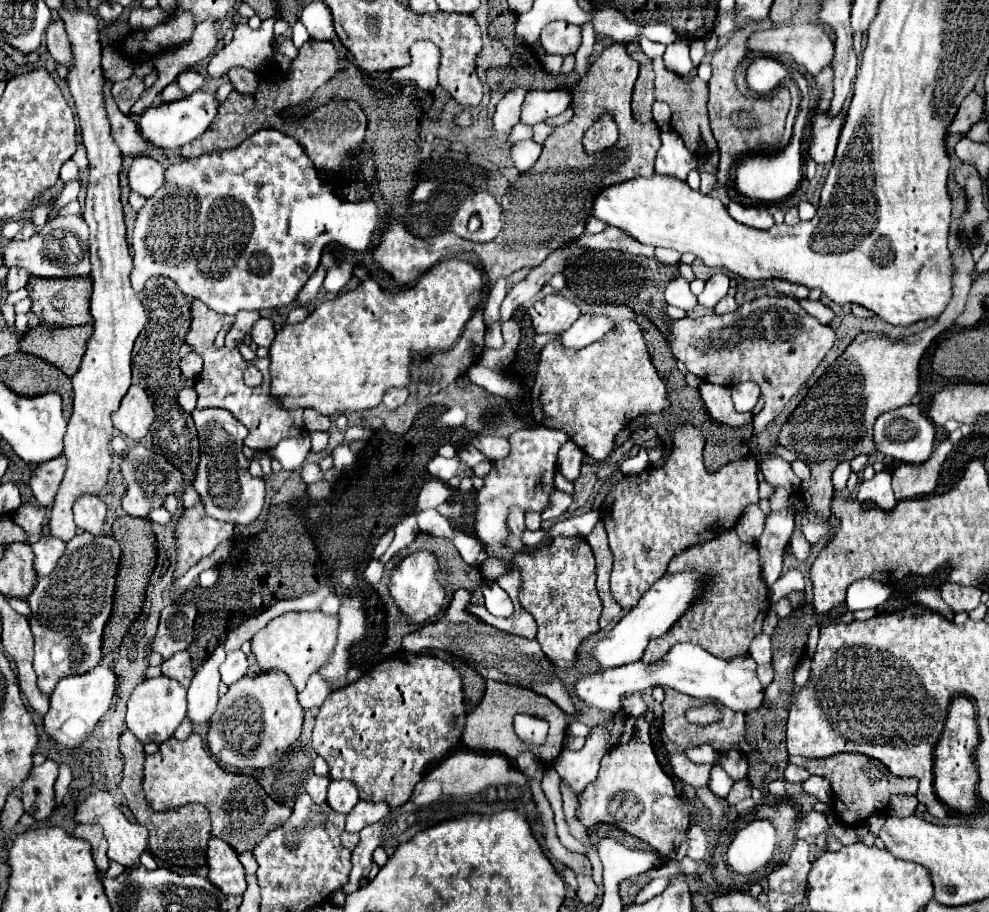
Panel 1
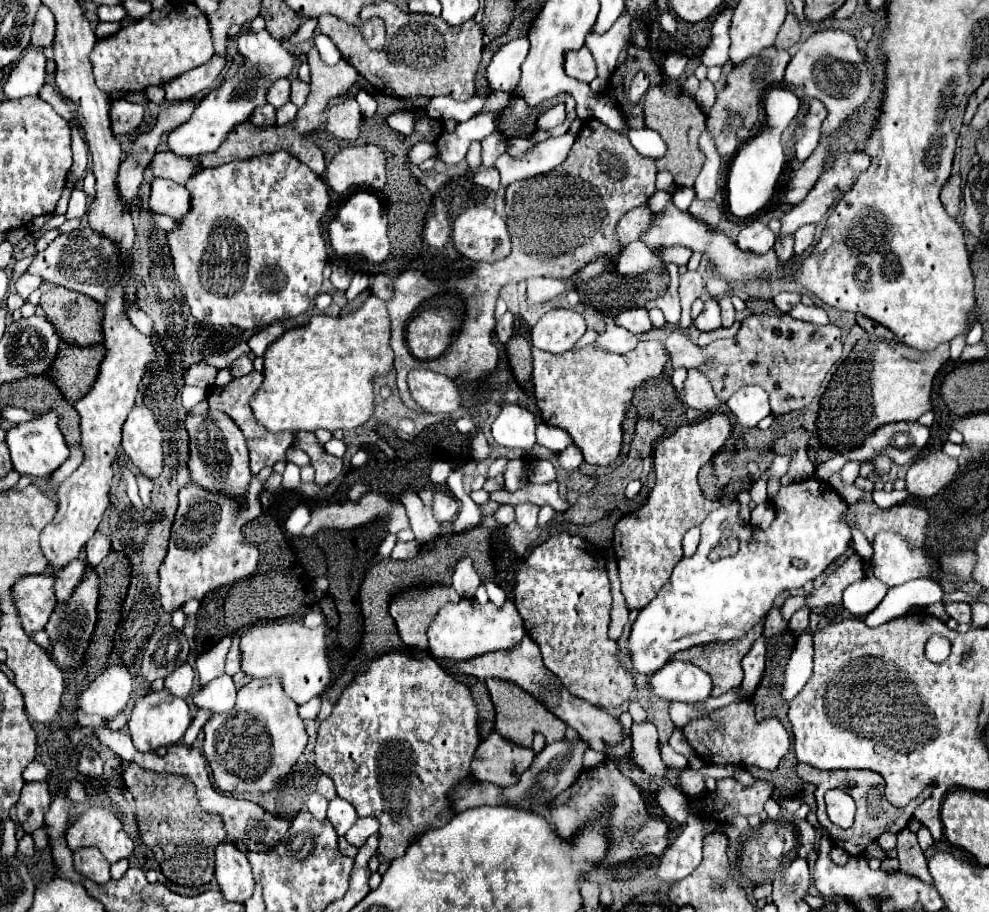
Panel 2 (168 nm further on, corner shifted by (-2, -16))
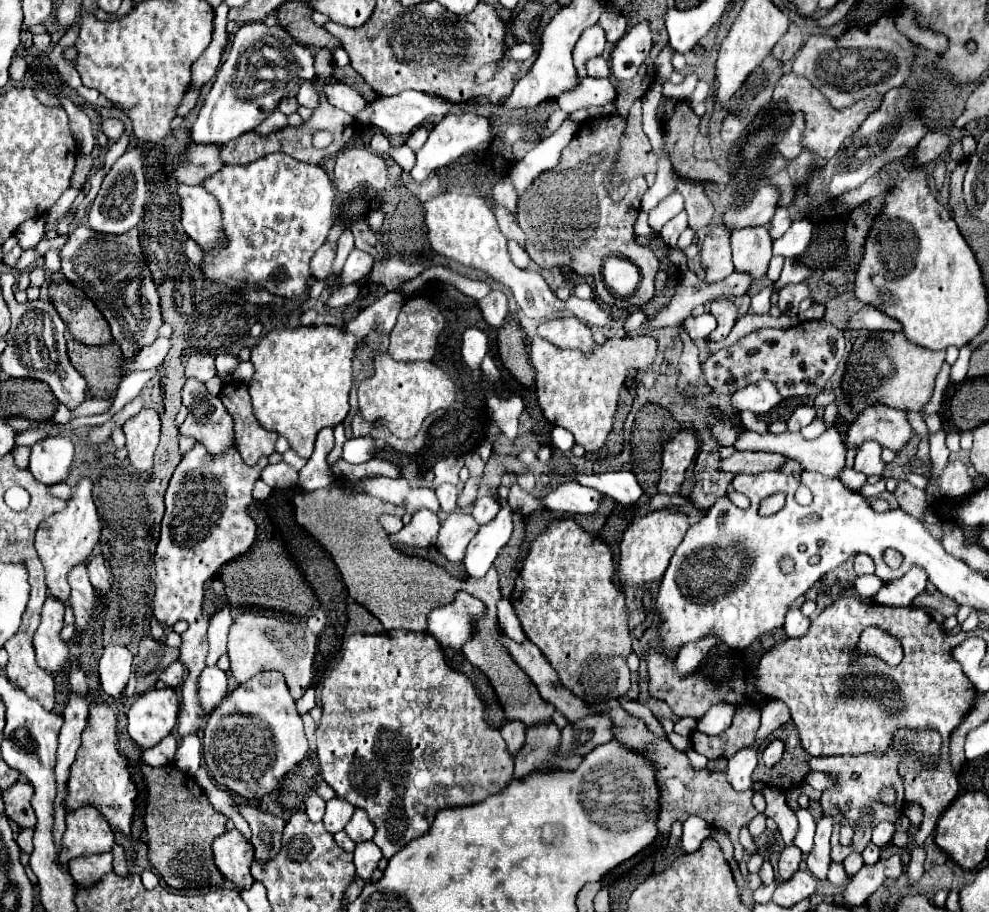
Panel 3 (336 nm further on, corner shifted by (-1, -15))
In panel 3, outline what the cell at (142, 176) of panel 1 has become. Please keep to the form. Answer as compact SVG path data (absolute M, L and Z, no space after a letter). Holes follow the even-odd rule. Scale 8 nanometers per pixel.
M177 185L177 195L181 201L181 225L185 233L203 249L217 245L223 237L217 199L199 185Z

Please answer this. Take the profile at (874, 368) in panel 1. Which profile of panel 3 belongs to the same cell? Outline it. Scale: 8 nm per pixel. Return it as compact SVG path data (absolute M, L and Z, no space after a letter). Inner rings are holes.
M863 333L855 339L847 359L841 389L855 415L871 403L885 403L901 411L917 411L929 403L935 377L945 361L945 351L931 351L911 343L903 333Z

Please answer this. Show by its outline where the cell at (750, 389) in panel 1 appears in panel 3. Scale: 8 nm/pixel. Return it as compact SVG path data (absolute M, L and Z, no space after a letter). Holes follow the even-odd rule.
M759 381L759 383L749 383L743 389L735 391L731 395L731 407L741 413L741 411L751 411L755 415L765 415L769 413L777 403L781 401L781 395L777 387L769 381Z

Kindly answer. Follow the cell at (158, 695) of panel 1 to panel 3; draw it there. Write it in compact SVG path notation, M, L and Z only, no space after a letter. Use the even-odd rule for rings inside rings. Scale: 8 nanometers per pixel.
M151 689L133 699L127 719L129 737L141 749L157 745L177 725L179 695L175 689Z

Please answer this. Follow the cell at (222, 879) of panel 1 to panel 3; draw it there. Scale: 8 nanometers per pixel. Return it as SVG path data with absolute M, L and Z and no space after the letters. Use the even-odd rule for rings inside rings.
M237 829L225 831L221 837L217 837L213 841L213 853L215 865L229 883L233 883L237 889L249 889L253 885L253 877L249 873L253 847Z

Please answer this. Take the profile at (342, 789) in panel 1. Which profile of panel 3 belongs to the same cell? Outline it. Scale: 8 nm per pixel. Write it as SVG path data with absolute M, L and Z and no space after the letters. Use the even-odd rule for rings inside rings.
M335 797L331 801L327 801L327 811L325 811L325 817L323 817L323 825L329 833L337 833L337 831L343 831L345 825L349 823L349 819L353 817L355 813L355 807L341 799L341 797Z

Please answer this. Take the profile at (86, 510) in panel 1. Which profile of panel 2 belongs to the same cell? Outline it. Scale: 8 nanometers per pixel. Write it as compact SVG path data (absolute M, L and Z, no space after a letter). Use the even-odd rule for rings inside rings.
M96 532L90 538L90 544L86 544L86 560L90 566L98 566L110 552L110 536L104 536Z

